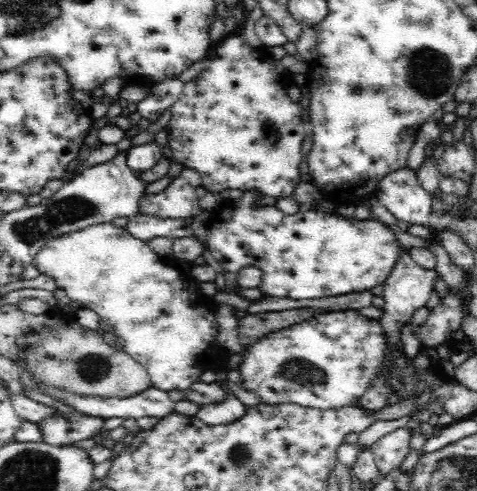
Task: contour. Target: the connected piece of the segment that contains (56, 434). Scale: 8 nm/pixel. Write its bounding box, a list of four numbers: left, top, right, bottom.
[40,413,104,446]

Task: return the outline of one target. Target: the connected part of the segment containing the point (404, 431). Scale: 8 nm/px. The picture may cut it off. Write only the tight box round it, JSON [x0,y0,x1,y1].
[372,427,411,475]

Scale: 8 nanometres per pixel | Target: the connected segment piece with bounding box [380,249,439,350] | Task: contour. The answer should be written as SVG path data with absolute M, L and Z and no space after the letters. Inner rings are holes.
M405 249L401 260L396 264L392 275L389 276L388 281L384 284L384 296L386 304L383 307L385 316L381 322L381 326L387 338L390 341L390 350L397 347L398 338L401 336L400 326L408 324L414 310L425 307L432 293L435 292L436 282L439 275L435 270L426 270L419 267L412 260L409 252Z

